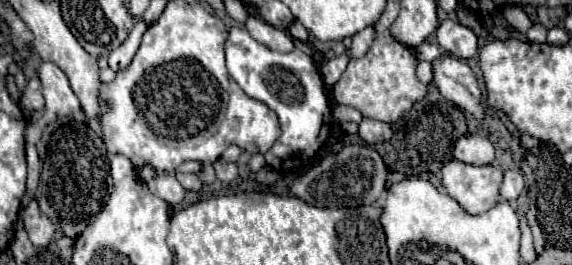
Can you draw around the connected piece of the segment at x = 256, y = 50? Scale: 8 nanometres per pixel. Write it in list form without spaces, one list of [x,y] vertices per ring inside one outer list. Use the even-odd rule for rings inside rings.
[[[232,27],[226,41],[226,67],[248,97],[266,103],[278,115],[282,135],[264,155],[272,169],[280,171],[300,167],[304,159],[312,159],[320,151],[330,131],[330,105],[324,81],[314,67],[312,57],[300,49],[290,53],[268,49],[252,39],[246,29]]]

